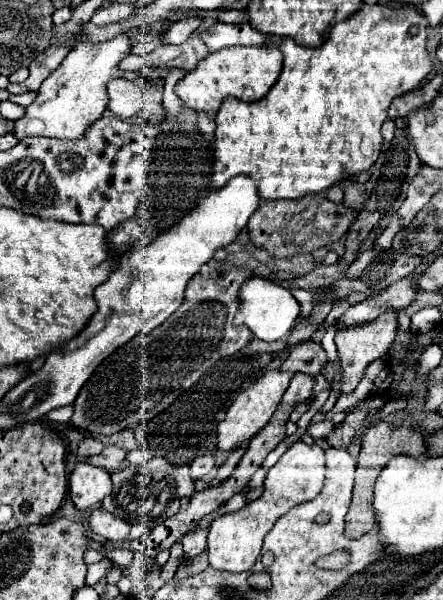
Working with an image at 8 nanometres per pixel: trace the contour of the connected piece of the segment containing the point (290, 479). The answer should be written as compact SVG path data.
M296 441L280 457L280 461L268 471L268 477L264 481L266 491L258 501L246 505L244 509L240 509L236 513L228 513L228 515L222 515L220 519L212 521L210 533L208 533L210 565L218 571L232 571L232 573L250 571L260 555L262 539L274 527L274 523L284 513L288 513L292 507L312 501L314 497L320 495L320 491L324 487L324 469L326 469L324 449L318 445L306 445L302 441Z

